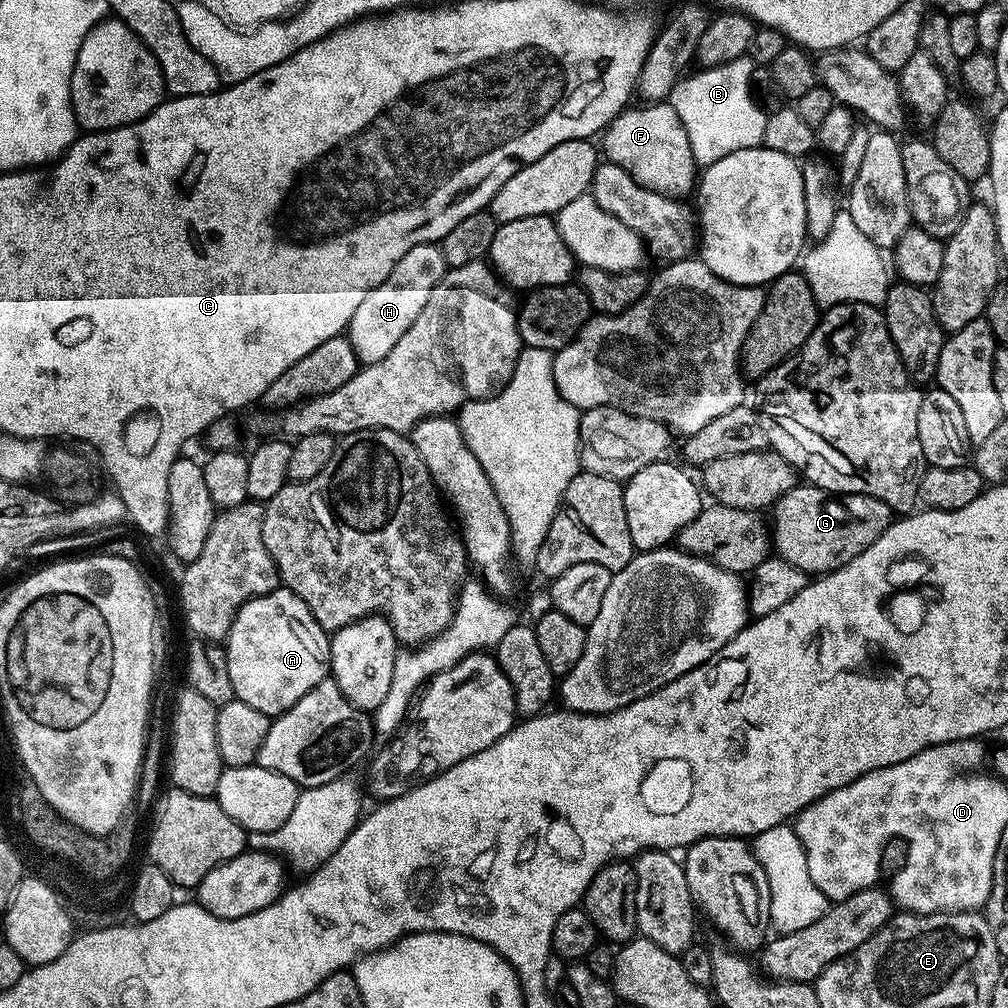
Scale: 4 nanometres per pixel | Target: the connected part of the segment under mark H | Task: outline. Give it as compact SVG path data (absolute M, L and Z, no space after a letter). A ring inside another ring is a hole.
M419 244L396 263L392 273L377 288L362 298L346 329L352 352L361 365L382 362L382 358L394 350L398 338L402 338L402 334L414 324L414 318L422 312L430 290L444 277L445 271L446 265L439 247L436 244Z

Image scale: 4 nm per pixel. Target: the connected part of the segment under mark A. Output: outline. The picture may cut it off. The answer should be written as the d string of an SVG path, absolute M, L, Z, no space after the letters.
M283 586L242 605L228 631L226 651L235 699L273 718L290 710L318 682L329 679L332 667L329 633L318 626L306 602Z

